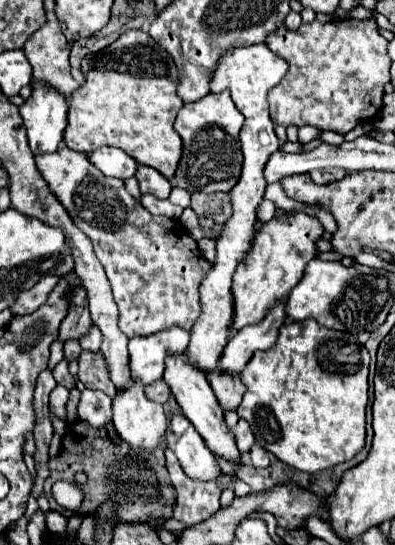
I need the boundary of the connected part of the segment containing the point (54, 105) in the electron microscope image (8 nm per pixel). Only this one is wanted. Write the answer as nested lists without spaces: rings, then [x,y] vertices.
[[[31,81],[33,97],[21,105],[21,117],[33,155],[55,153],[67,127],[67,101],[43,81]]]

